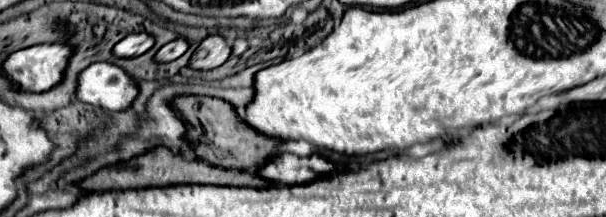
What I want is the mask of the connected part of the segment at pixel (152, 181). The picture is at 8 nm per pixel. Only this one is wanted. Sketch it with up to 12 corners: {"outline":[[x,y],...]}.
{"outline":[[167,147],[101,169],[87,191],[169,185],[267,187],[267,179]]}

